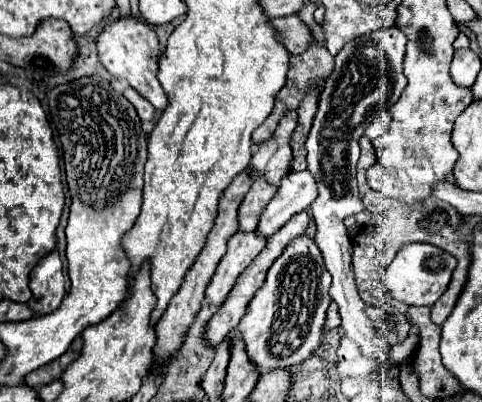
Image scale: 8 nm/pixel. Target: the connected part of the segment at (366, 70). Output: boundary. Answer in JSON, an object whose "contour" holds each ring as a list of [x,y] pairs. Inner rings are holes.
{"contour":[[[397,27],[375,29],[375,33],[349,41],[335,57],[333,73],[327,77],[325,87],[319,95],[319,109],[311,133],[305,141],[307,169],[311,171],[319,187],[319,197],[313,201],[311,213],[317,225],[315,241],[323,253],[327,271],[333,279],[329,295],[339,305],[341,329],[345,331],[345,335],[353,339],[361,349],[371,349],[375,353],[377,347],[387,345],[387,341],[369,323],[369,317],[365,315],[365,303],[357,295],[351,269],[351,239],[347,237],[343,219],[363,209],[355,179],[355,167],[359,159],[359,137],[363,135],[365,127],[373,121],[373,117],[379,113],[379,103],[387,97],[389,109],[407,85],[407,79],[403,75],[405,43],[407,37]],[[359,111],[363,111],[361,117]]]}

